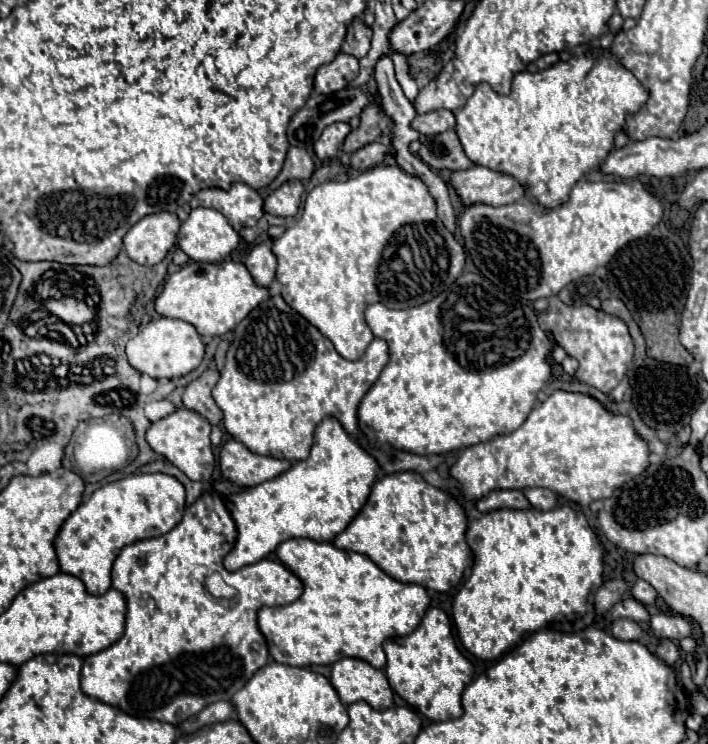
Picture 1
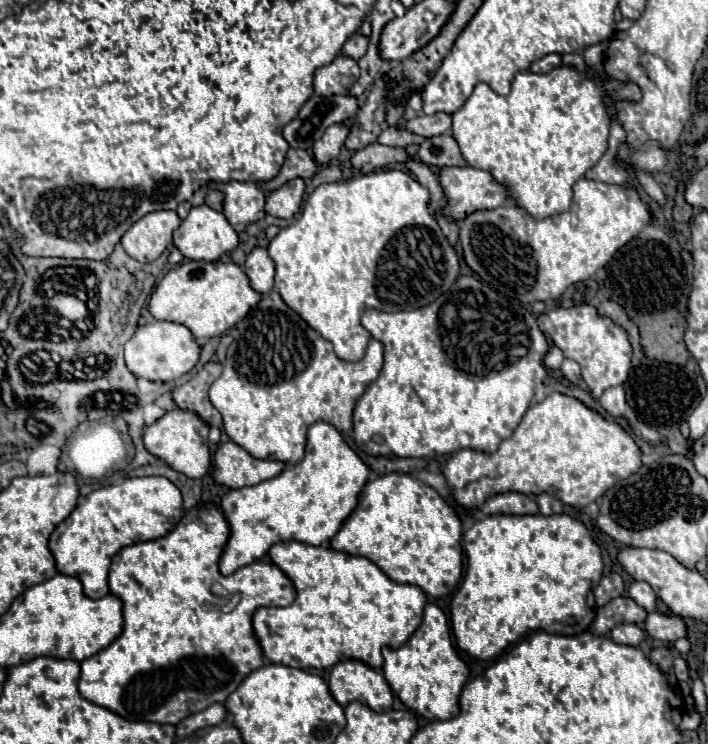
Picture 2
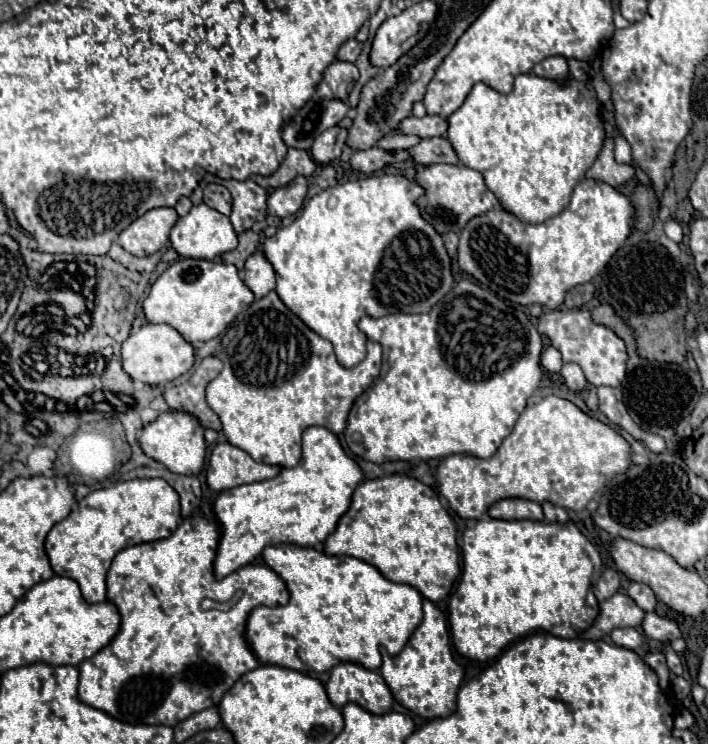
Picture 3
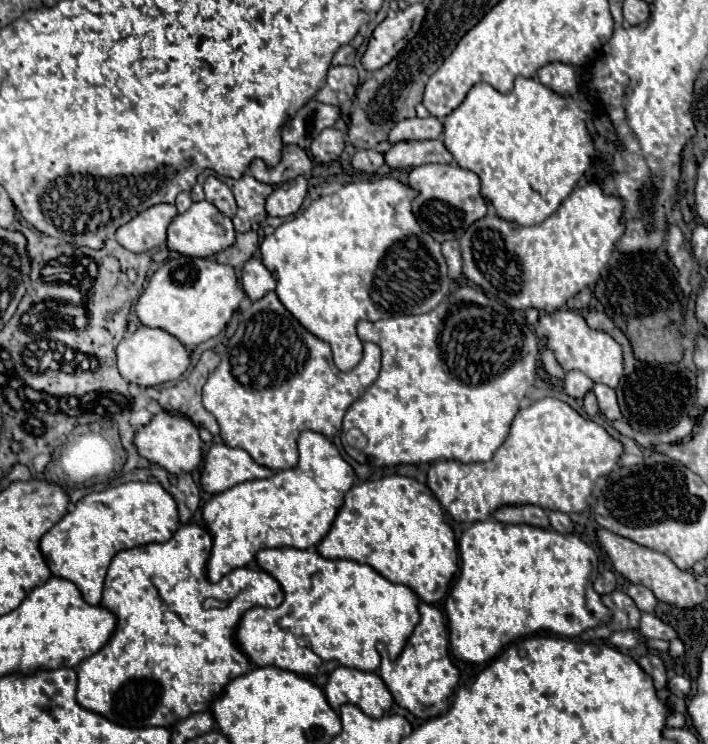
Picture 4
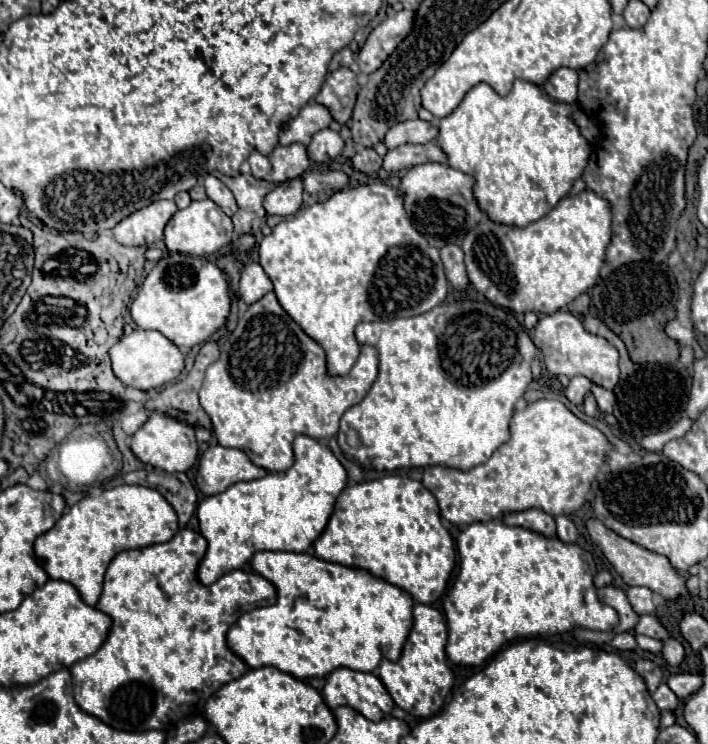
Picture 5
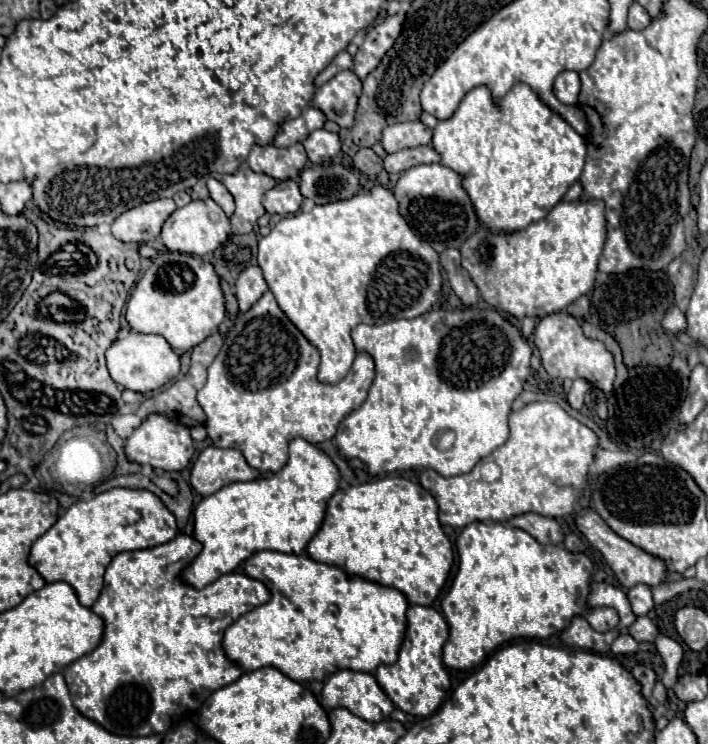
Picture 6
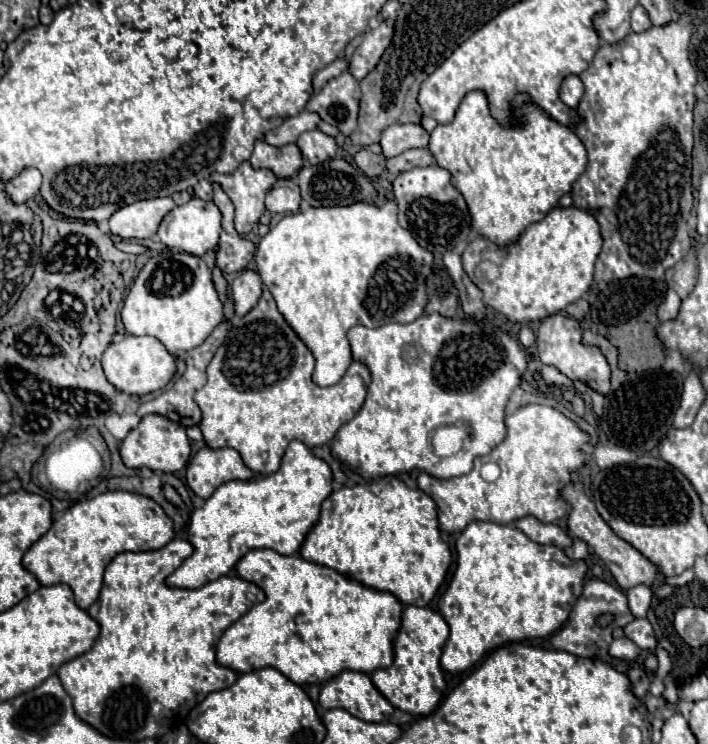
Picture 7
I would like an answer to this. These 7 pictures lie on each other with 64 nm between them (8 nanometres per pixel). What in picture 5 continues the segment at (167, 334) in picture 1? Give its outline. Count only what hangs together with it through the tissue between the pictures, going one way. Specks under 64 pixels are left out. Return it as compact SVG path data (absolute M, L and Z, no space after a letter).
M136 328L132 334L122 336L120 342L110 348L110 358L112 358L114 374L124 384L140 388L140 390L160 388L162 384L176 380L180 376L180 372L184 370L184 354L176 348L176 344L172 344L164 334L160 334L156 330Z

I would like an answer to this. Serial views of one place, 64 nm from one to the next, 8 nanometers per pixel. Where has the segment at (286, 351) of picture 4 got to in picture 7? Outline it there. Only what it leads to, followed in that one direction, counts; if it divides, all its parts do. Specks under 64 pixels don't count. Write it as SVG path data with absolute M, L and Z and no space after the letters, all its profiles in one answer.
M264 290L258 304L246 316L232 318L232 328L208 366L208 382L194 396L196 404L202 410L200 430L204 434L208 448L230 446L240 452L244 464L252 472L272 474L276 472L276 468L280 468L280 460L290 440L300 440L310 448L330 442L338 428L344 422L348 422L364 404L372 374L368 372L368 366L364 362L354 360L348 372L344 374L344 380L340 380L334 386L322 388L312 382L314 364L316 360L310 348L300 340L300 336L278 312L272 294Z

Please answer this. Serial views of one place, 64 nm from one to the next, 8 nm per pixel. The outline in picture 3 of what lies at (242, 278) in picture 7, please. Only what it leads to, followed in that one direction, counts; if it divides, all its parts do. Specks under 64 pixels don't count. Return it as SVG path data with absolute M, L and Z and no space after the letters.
M254 252L246 260L246 268L244 268L246 286L254 292L256 298L262 298L270 290L274 290L274 286L276 286L274 280L276 280L274 268L272 268L272 264L268 264L268 258L262 252Z

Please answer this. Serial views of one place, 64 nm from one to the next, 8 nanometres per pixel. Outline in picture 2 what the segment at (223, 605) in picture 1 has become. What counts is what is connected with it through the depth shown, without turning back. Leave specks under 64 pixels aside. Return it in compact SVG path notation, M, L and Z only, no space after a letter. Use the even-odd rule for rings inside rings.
M206 502L198 508L192 508L192 510L186 510L186 514L182 516L182 520L178 522L178 526L168 532L166 536L162 538L156 538L156 540L148 540L148 542L138 542L138 544L132 544L132 546L126 546L122 548L114 558L112 558L112 566L110 566L110 592L120 596L122 600L122 614L124 614L124 630L120 634L120 638L116 638L108 648L100 650L98 654L86 658L80 662L82 666L82 672L80 672L80 694L98 704L98 706L104 706L116 714L120 714L122 718L126 720L148 720L148 722L158 722L158 724L178 724L180 720L188 718L190 714L194 712L202 712L204 708L208 708L210 704L216 704L216 702L226 702L226 698L240 686L240 680L244 680L244 676L248 676L248 672L260 668L264 664L264 654L262 654L262 646L254 634L254 628L252 628L252 616L254 612L260 608L260 606L290 606L296 598L296 588L292 584L292 580L272 562L256 562L256 564L250 564L250 566L244 566L238 568L234 574L230 576L222 576L220 574L220 568L218 568L218 562L220 562L220 556L228 544L228 538L230 538L230 524L226 522L222 510L214 504L214 502ZM208 574L216 574L218 576L218 582L224 584L224 588L230 592L230 594L238 594L240 600L238 604L230 610L230 612L224 612L222 608L226 606L226 600L218 598L216 594L212 594L208 590Z

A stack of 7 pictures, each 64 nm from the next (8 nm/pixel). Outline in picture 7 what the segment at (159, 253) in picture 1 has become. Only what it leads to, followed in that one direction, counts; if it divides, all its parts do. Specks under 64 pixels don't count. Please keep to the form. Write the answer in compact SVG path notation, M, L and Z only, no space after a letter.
M152 198L128 204L112 214L108 220L110 232L122 240L142 240L152 238L162 222L162 218L174 208L172 198Z

